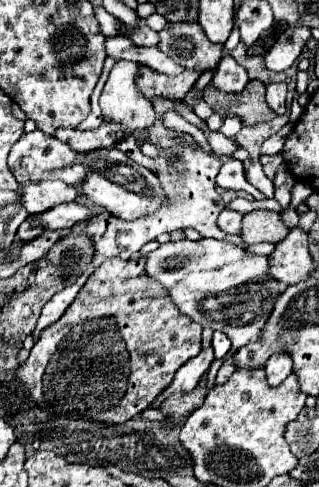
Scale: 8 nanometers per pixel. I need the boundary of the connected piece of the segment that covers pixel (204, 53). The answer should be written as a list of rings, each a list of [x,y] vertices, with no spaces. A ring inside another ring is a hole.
[[[167,23],[159,37],[159,49],[185,69],[215,71],[223,57],[223,45],[211,43],[199,23]]]

